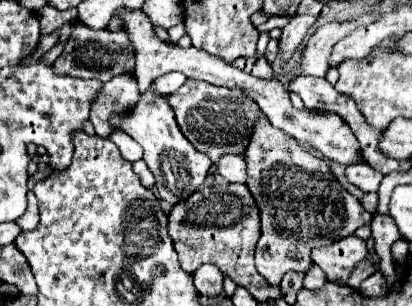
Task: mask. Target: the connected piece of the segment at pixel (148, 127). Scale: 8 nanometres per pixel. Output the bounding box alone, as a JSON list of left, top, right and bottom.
[110,84,212,206]

